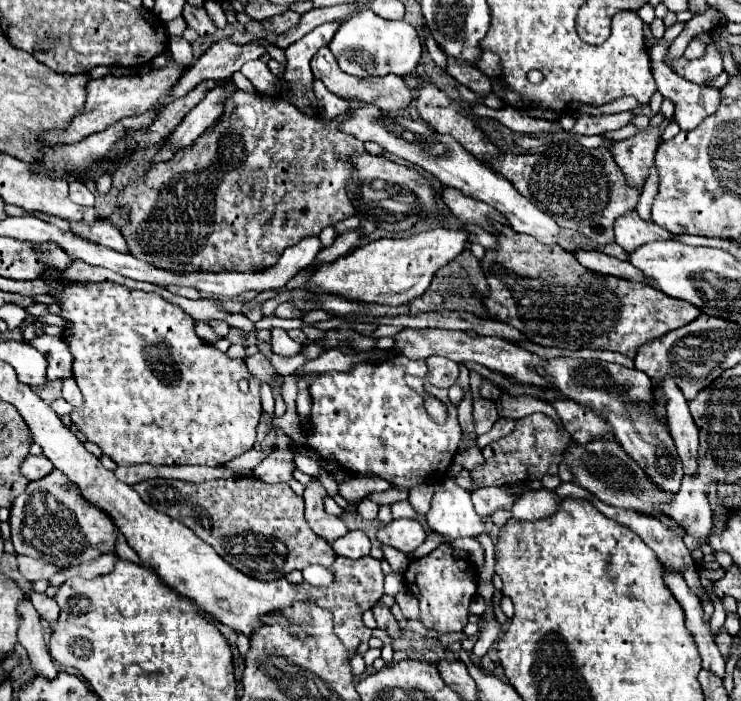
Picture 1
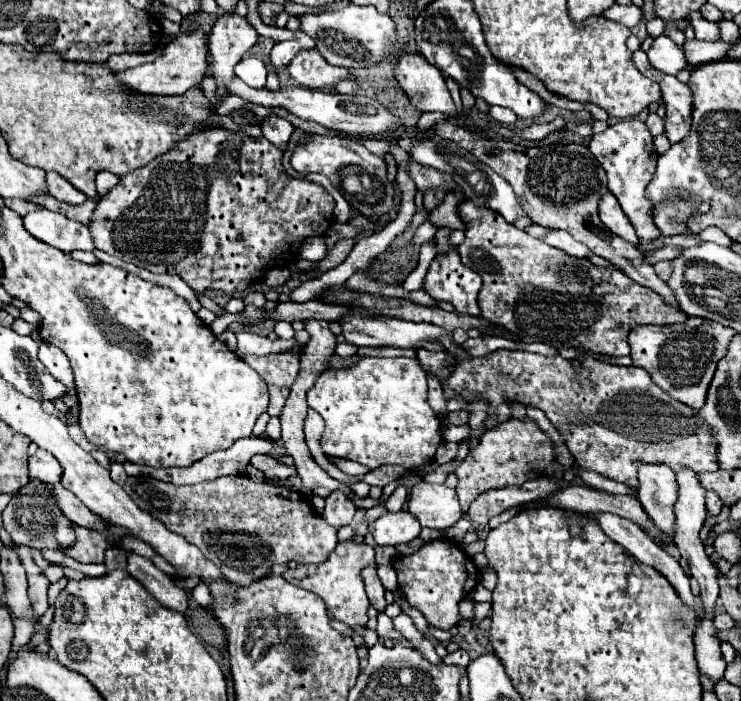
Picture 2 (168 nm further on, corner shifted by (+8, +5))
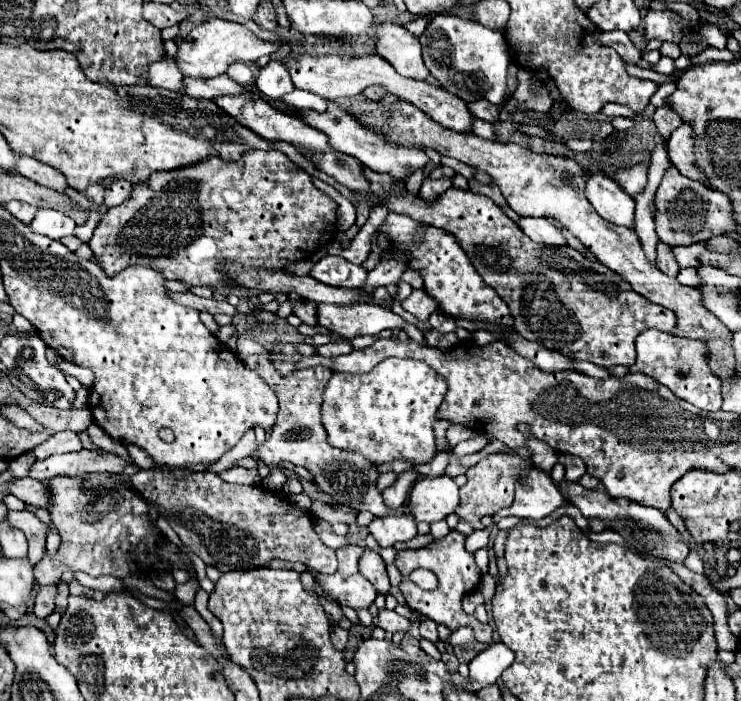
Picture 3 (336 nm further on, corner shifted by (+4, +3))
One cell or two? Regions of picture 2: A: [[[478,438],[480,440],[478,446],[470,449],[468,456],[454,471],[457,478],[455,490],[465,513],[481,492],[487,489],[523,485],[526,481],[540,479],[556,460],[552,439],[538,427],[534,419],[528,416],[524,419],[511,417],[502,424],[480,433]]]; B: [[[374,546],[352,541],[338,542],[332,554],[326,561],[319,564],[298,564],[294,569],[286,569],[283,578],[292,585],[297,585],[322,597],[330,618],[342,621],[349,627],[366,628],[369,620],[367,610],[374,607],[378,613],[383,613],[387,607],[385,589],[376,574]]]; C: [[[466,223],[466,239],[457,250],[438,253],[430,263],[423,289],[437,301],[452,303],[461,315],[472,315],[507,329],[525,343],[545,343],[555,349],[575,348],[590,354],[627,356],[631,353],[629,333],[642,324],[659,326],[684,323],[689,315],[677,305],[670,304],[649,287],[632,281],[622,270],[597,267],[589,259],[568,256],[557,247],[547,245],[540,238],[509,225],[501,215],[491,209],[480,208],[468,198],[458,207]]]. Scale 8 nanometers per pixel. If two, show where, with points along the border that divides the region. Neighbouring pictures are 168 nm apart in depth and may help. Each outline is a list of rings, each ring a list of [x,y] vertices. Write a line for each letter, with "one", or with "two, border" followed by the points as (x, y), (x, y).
A: one
B: two, border (374, 564), (368, 565), (360, 573), (370, 605)
C: two, border (457, 250), (460, 259), (482, 281), (476, 298), (479, 315)

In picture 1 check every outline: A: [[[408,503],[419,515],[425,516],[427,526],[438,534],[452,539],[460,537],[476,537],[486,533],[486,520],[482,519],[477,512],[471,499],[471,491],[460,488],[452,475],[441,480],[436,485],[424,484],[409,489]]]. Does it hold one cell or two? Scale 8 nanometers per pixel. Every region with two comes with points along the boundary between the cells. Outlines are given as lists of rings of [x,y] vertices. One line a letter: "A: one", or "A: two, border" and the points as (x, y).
A: two, border (433, 485), (430, 505), (424, 515)

